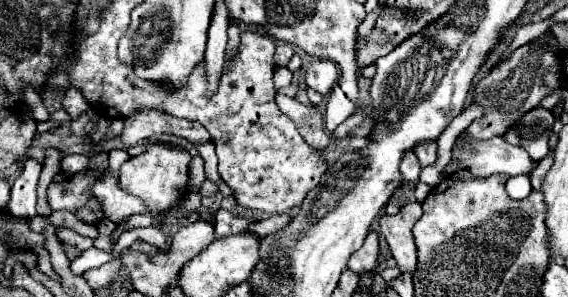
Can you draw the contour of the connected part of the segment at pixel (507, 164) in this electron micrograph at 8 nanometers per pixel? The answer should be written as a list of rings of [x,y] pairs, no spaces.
[[[493,138],[493,140],[465,140],[459,142],[457,148],[453,150],[453,160],[455,166],[467,168],[473,172],[473,176],[491,176],[491,174],[507,174],[507,176],[517,176],[517,174],[531,174],[539,162],[531,160],[527,152],[519,146],[505,144],[503,138]]]

